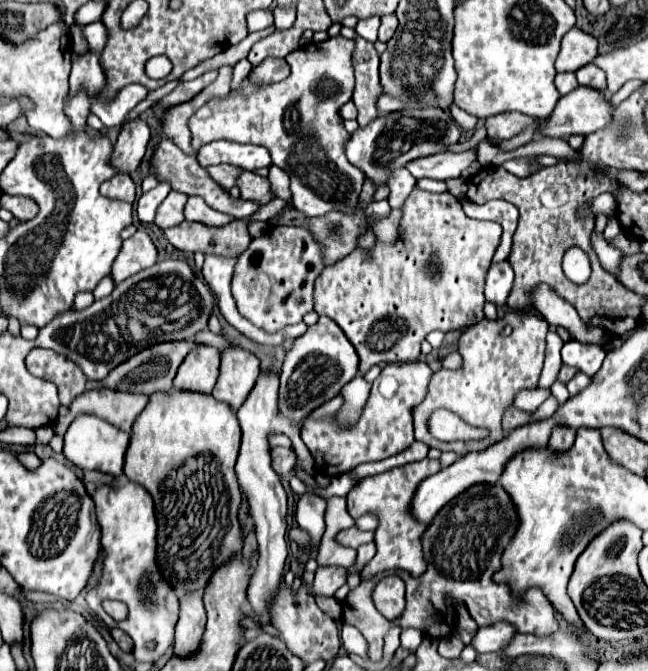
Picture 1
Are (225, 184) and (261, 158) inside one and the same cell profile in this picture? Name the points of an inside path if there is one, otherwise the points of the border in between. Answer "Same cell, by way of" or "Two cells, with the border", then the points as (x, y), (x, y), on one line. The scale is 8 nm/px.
Two cells, with the border (205, 167), (218, 164), (231, 164), (234, 166), (239, 166), (241, 169)

